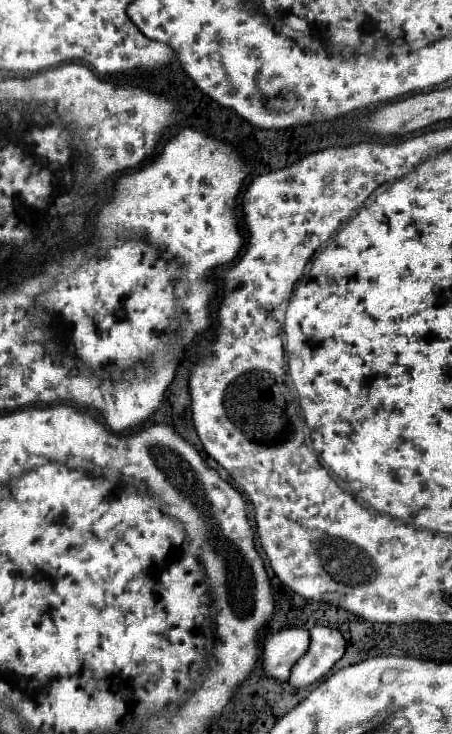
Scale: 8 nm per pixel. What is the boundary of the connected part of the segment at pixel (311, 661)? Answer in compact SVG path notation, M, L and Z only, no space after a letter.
M314 626L310 630L310 648L296 662L290 674L290 684L296 688L308 686L314 680L320 680L334 664L344 656L344 638L336 628Z

